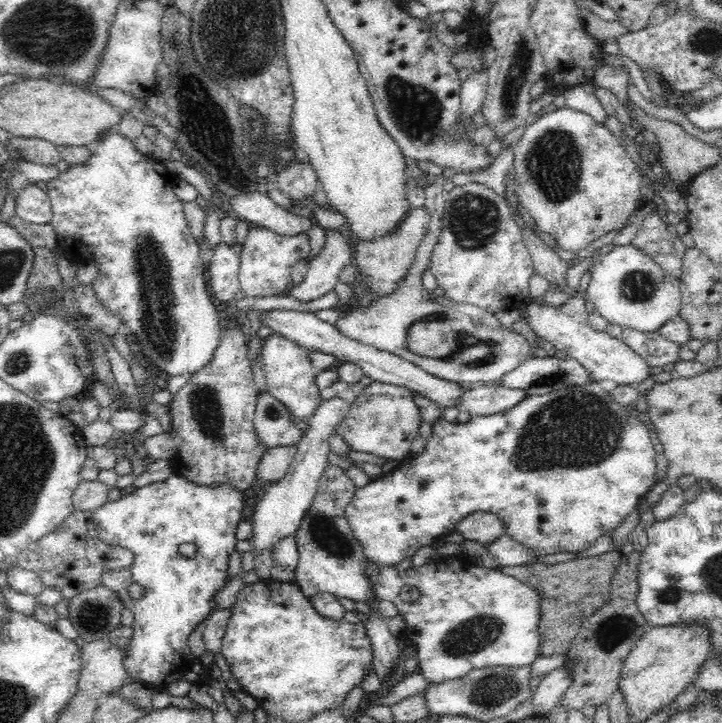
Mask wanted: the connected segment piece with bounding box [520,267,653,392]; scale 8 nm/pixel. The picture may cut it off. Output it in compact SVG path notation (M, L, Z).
M588 268L582 275L582 284L579 284L577 295L569 297L562 306L548 306L544 303L529 301L520 312L526 317L526 322L535 332L537 338L545 340L554 347L554 350L562 350L567 356L575 358L590 373L591 378L602 386L604 391L610 392L618 385L640 383L646 380L650 374L648 363L638 356L621 339L608 335L606 331L598 332L588 323L589 313L586 311L585 290L590 280Z

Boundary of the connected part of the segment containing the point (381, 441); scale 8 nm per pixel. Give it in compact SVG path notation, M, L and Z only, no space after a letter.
M374 381L365 386L361 395L350 404L348 415L338 426L337 434L346 441L350 451L401 462L411 453L412 442L418 436L422 420L410 389Z

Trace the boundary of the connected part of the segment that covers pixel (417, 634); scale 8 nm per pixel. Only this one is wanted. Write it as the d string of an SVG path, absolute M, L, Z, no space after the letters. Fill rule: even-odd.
M430 562L420 568L409 568L408 570L404 570L404 572L400 572L400 570L396 570L396 565L382 565L383 568L381 572L377 576L377 584L374 588L376 595L380 600L388 600L388 602L392 602L392 604L396 605L398 608L399 615L404 619L405 625L404 630L400 635L405 636L405 638L411 640L413 646L415 648L414 655L417 659L417 666L419 667L419 680L422 683L443 683L452 680L456 680L458 678L462 678L468 672L472 672L474 670L478 670L480 668L486 667L506 667L506 668L522 668L526 666L530 666L532 662L534 662L535 658L539 656L538 649L540 646L539 639L539 620L540 620L540 611L541 606L539 605L540 595L539 592L532 588L529 584L525 582L520 582L507 574L500 572L500 570L488 570L488 568L480 568L480 566L470 566L470 568L466 568L466 570L460 570L460 572L448 572L448 570L440 570L434 562ZM404 586L414 586L414 588L418 588L420 591L420 597L414 602L405 602L400 597L400 592L402 592L402 588Z

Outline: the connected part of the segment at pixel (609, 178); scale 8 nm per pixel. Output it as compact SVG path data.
M564 106L542 115L532 125L527 126L513 151L514 160L512 168L516 173L516 181L518 181L517 195L519 196L519 202L521 202L522 208L528 212L528 216L534 219L538 227L537 230L540 230L542 234L550 234L550 236L556 240L557 250L570 258L578 254L580 250L584 250L584 248L590 246L590 244L597 238L600 238L600 236L608 234L610 230L619 231L624 229L626 223L629 222L630 216L633 214L632 212L646 202L640 193L641 179L636 163L632 161L626 149L620 145L618 139L612 135L612 132L604 127L602 122L596 122L596 120L585 112L578 112L577 110L572 110Z

